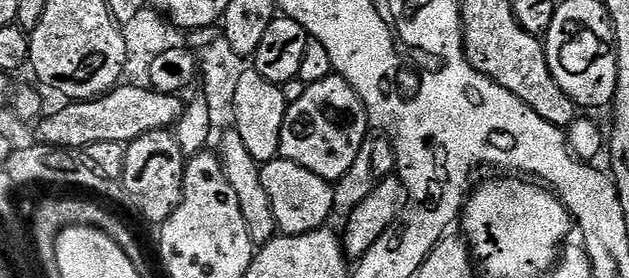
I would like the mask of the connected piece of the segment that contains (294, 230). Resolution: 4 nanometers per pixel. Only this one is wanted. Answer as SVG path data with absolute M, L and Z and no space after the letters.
M279 157L263 164L260 176L262 189L266 189L266 197L270 197L270 209L274 209L274 221L283 234L305 235L329 222L327 219L336 203L333 184L329 180L318 177L318 173L310 173L310 169L302 169L302 165L294 165L294 161Z

